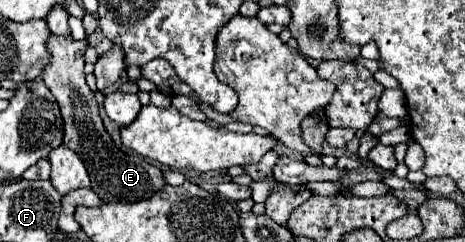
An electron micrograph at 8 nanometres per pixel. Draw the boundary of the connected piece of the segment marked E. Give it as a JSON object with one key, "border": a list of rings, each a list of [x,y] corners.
{"border":[[[50,35],[46,41],[46,49],[50,53],[50,63],[42,69],[42,79],[46,87],[56,97],[62,119],[64,119],[64,145],[70,147],[84,161],[88,175],[92,179],[92,191],[102,201],[140,201],[156,191],[160,191],[166,181],[162,177],[162,167],[140,157],[128,155],[120,151],[102,125],[102,117],[98,113],[98,103],[94,91],[86,85],[84,79],[84,53],[88,47],[88,39],[76,41],[72,37]]]}

